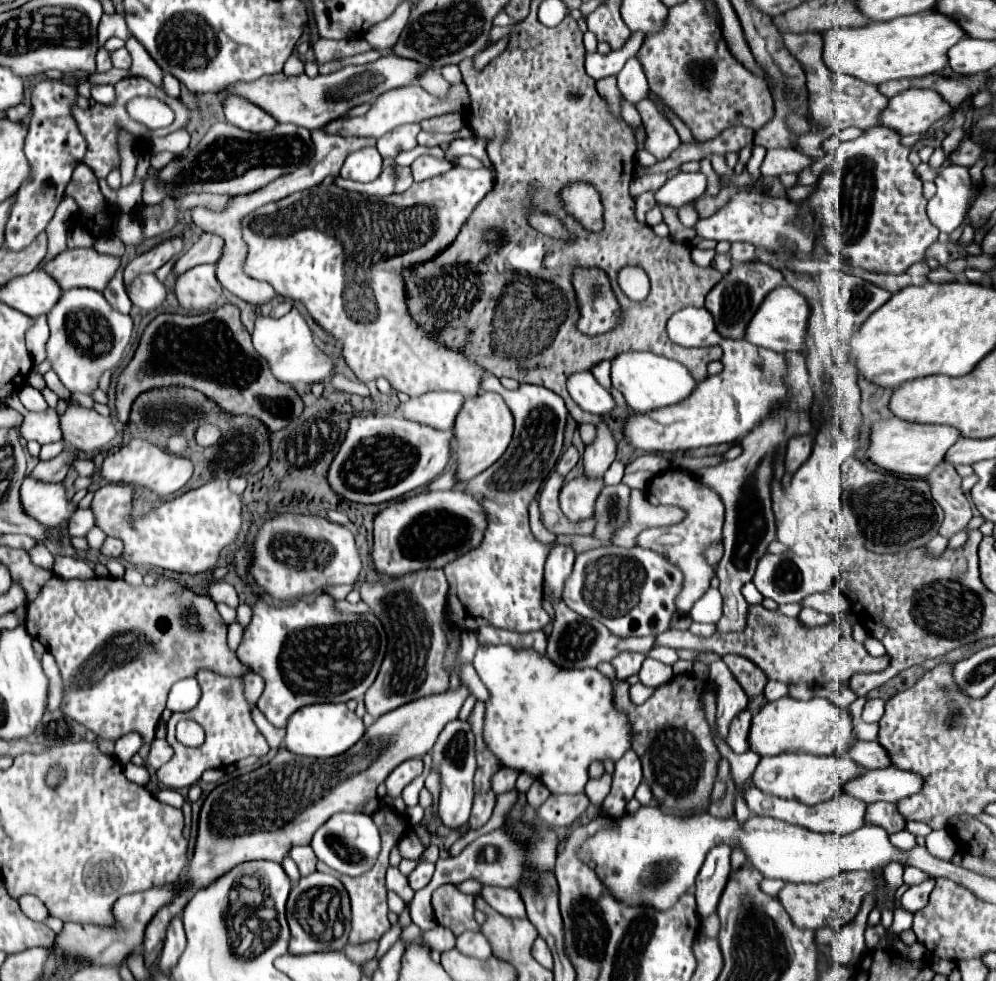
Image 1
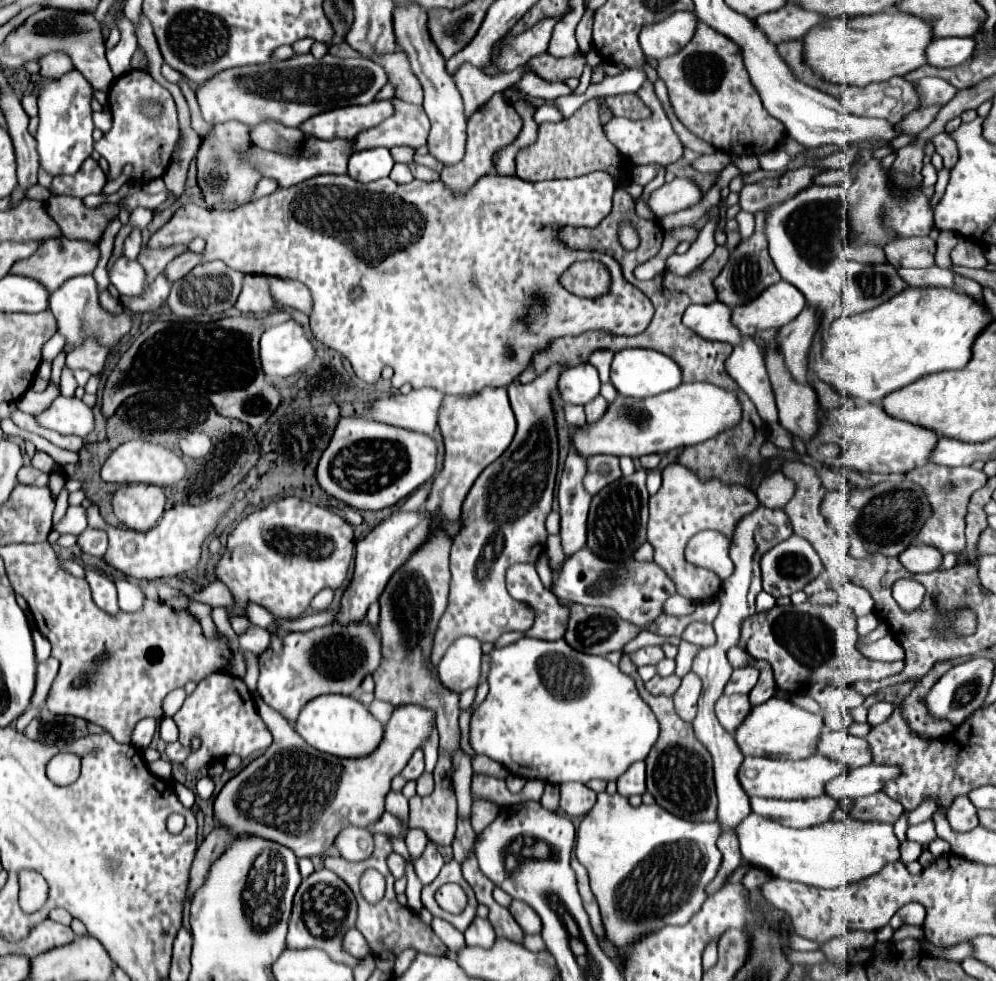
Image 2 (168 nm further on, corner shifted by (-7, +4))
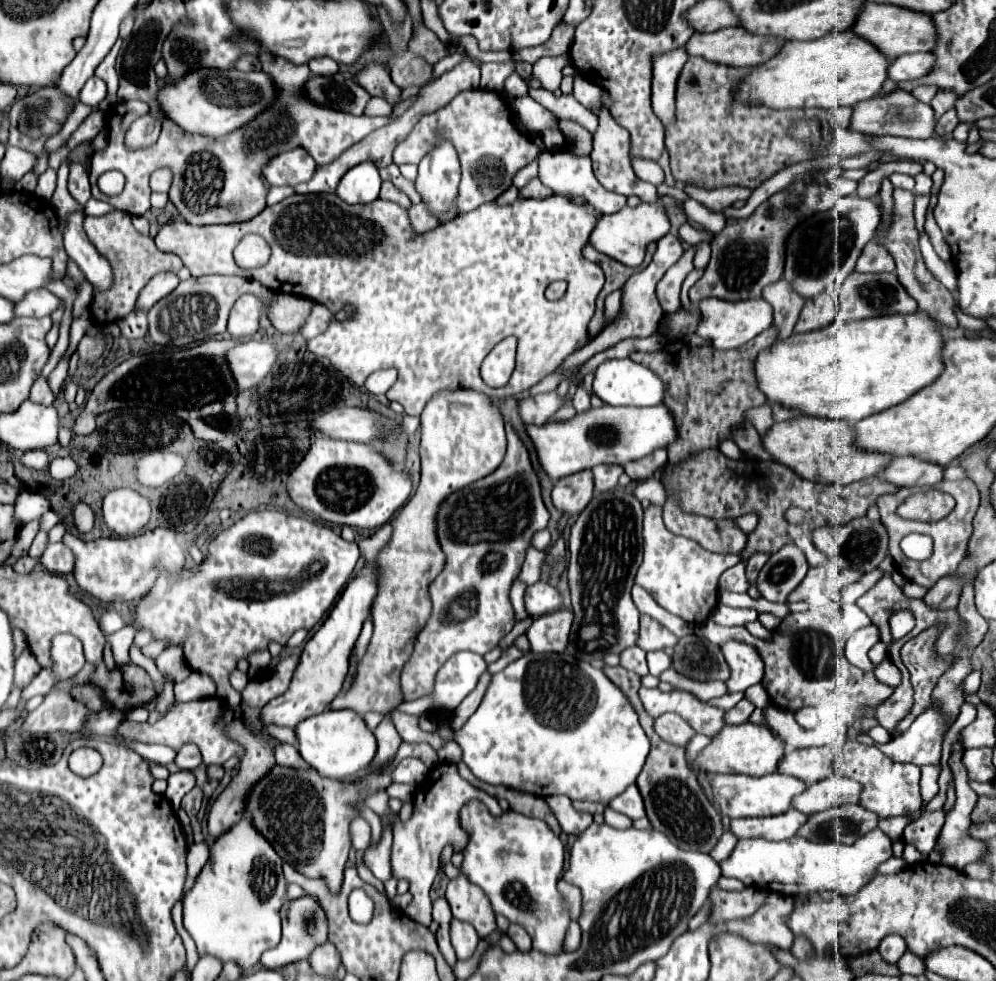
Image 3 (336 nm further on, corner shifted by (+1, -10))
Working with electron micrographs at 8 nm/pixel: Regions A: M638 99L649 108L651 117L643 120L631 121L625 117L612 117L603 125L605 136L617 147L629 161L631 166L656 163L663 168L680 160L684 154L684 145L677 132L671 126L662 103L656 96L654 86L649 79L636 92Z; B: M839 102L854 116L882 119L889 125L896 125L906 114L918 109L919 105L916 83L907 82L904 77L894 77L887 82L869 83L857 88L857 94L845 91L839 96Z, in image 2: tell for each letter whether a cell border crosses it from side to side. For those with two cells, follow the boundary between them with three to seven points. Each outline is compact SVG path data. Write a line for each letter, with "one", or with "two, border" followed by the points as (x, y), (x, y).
A: one
B: one

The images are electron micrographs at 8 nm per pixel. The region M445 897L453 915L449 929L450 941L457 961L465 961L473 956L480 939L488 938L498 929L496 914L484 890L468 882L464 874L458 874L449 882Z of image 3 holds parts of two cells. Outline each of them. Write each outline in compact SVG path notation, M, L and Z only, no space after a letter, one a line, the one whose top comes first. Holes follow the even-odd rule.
M458 874L447 885L446 895L453 918L473 925L480 939L496 932L496 914L484 890Z
M452 918L449 934L457 961L465 961L473 956L480 941L480 937L473 925Z

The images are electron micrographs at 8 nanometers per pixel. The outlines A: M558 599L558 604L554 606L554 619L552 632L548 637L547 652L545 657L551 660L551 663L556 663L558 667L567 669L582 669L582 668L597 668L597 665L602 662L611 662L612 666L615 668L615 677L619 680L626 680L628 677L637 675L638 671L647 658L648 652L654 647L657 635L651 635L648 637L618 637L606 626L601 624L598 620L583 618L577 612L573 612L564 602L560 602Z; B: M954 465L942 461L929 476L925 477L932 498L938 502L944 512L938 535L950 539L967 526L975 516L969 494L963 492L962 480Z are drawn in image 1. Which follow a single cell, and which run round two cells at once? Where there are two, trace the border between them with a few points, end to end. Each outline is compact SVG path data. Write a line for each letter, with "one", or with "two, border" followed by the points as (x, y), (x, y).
A: two, border (646, 655), (635, 650), (624, 650), (618, 653), (611, 661)
B: one

